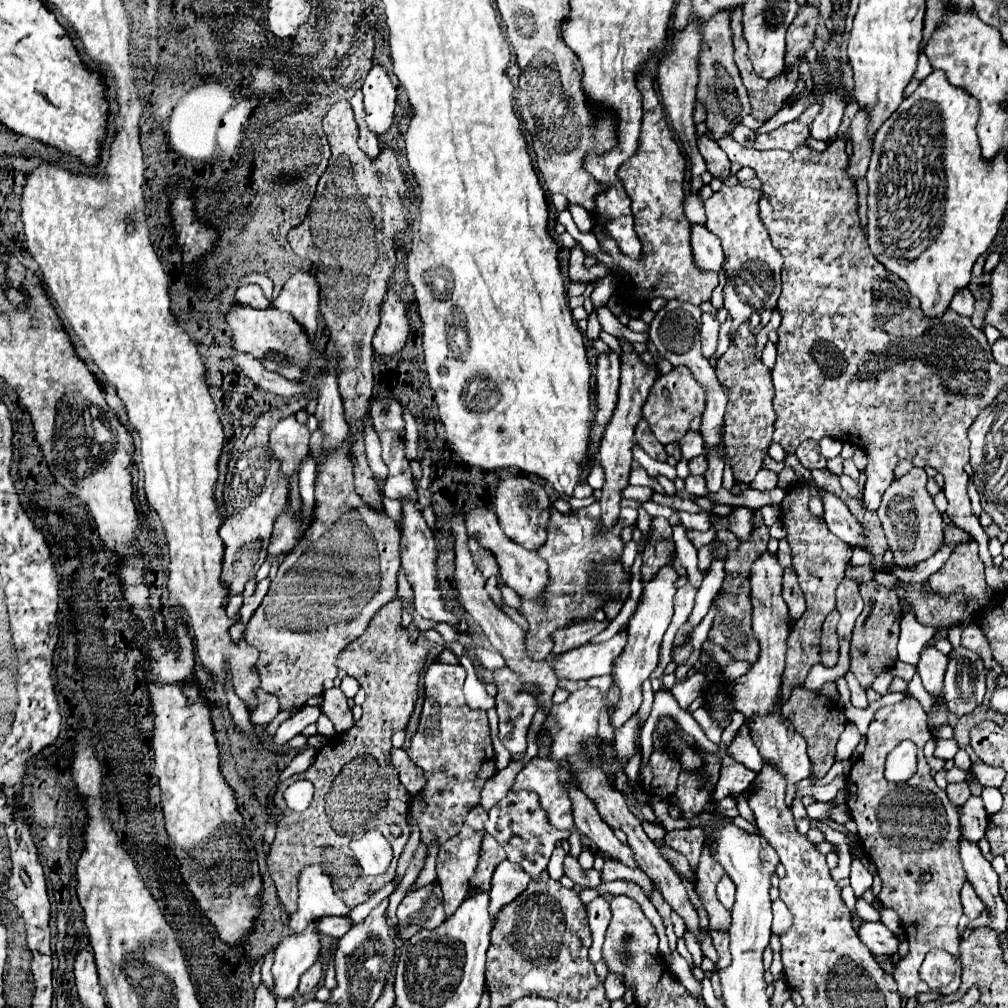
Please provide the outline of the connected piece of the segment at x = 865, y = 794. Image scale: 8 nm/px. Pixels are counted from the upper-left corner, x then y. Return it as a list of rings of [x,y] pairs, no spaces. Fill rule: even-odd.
[[[902,700],[898,704],[880,708],[870,722],[866,738],[866,750],[848,774],[846,804],[854,822],[858,824],[862,848],[876,864],[878,876],[882,878],[882,892],[878,898],[884,908],[898,912],[904,924],[910,950],[904,958],[900,958],[894,970],[894,980],[898,984],[900,996],[910,998],[920,992],[928,992],[928,986],[922,982],[918,972],[926,952],[942,948],[954,958],[960,958],[960,890],[966,882],[966,876],[958,856],[958,808],[948,800],[946,792],[936,786],[930,766],[922,754],[922,748],[932,738],[932,734],[928,732],[926,714],[918,700]],[[902,740],[912,740],[918,746],[918,770],[908,782],[892,784],[884,778],[884,762]],[[922,872],[932,874],[928,884],[916,882]]]

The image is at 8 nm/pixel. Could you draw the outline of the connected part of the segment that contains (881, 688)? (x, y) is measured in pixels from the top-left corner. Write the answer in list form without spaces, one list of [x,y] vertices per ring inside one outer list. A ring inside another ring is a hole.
[[[890,671],[880,673],[872,684],[872,689],[878,692],[881,696],[889,693],[888,689],[893,680],[893,675]]]

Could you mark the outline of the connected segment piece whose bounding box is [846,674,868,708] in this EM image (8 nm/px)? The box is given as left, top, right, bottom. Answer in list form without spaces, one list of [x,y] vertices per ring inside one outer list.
[[[846,674],[846,682],[848,682],[848,688],[852,692],[852,704],[856,708],[868,708],[868,700],[866,700],[866,692],[864,688],[858,684],[858,680],[852,676],[852,674]]]

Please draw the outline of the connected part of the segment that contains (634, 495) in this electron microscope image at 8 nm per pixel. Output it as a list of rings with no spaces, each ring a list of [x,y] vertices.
[[[628,486],[626,490],[622,491],[622,498],[640,500],[640,502],[646,502],[650,500],[654,494],[652,488],[644,488],[644,486]]]

